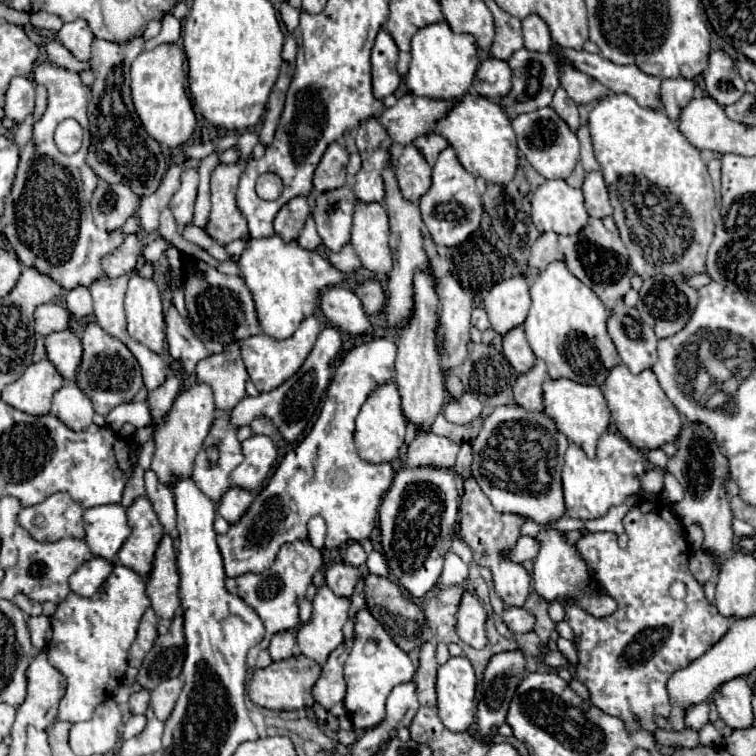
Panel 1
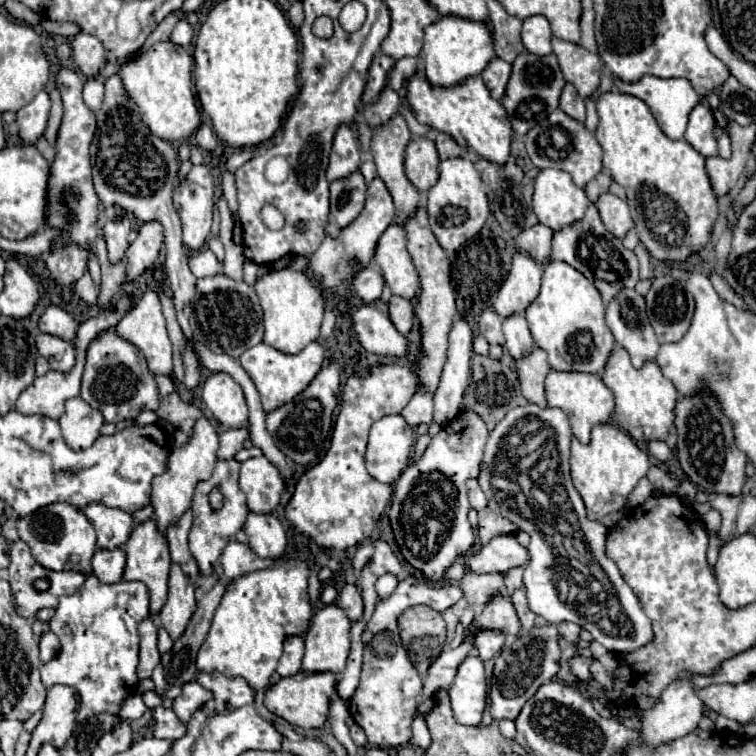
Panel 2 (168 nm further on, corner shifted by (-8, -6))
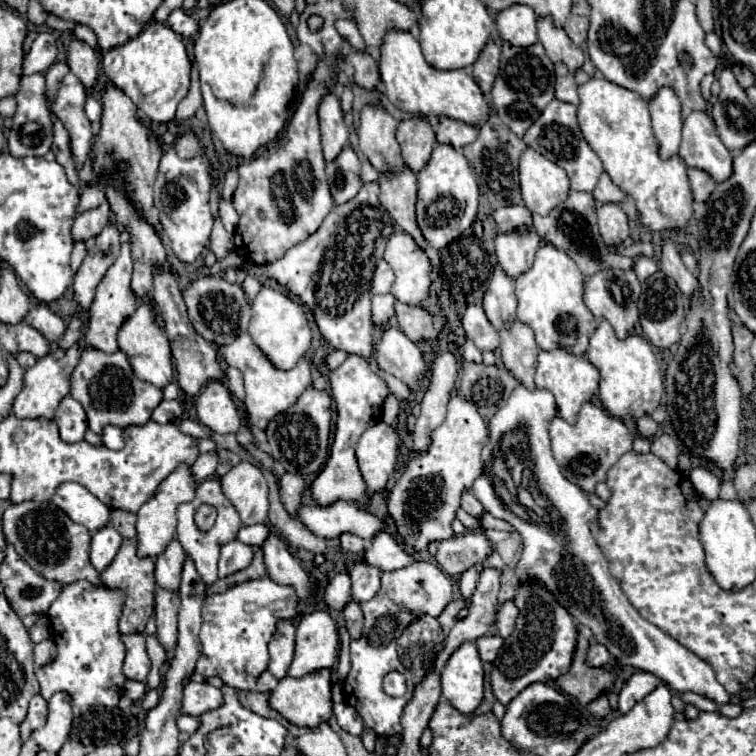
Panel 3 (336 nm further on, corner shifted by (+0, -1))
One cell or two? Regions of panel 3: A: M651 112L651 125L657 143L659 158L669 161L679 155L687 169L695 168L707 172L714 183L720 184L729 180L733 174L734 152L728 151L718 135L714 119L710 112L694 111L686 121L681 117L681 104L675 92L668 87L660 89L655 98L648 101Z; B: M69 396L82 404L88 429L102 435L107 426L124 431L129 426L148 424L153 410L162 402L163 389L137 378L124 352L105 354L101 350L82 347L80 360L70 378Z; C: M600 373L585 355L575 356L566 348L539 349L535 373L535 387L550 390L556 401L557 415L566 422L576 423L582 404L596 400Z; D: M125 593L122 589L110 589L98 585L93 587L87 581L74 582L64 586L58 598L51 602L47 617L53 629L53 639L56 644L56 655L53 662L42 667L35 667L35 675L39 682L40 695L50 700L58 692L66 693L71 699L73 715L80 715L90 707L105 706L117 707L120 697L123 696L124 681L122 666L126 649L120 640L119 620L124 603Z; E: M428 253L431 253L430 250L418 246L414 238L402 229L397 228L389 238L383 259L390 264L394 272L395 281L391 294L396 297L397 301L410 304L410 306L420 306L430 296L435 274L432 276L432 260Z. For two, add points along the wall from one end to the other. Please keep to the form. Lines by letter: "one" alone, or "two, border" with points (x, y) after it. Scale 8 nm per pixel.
A: two, border (683, 121), (680, 129), (679, 154)
B: one
C: one
D: one
E: one

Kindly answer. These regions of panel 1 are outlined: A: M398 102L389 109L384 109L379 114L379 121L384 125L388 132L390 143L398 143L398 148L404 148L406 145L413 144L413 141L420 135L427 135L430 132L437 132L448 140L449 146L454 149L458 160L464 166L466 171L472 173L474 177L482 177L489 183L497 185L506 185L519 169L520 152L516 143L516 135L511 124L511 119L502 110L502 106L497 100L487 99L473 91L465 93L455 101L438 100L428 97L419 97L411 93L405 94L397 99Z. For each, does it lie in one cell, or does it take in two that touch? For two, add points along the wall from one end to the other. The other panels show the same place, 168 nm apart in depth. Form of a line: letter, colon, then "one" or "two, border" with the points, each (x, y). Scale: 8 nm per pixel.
A: two, border (453, 101), (447, 111), (433, 125), (435, 131)

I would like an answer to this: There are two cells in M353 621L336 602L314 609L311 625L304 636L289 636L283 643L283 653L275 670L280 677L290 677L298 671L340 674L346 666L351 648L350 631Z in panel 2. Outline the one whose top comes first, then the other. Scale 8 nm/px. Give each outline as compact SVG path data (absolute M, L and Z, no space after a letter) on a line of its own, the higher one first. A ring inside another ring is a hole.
M336 602L314 609L310 628L303 636L305 652L301 670L308 673L331 671L331 673L340 674L346 666L351 648L350 631L352 623L353 621L350 621L344 609L339 607Z
M289 636L283 643L283 653L275 670L280 677L290 677L301 671L305 646L303 636Z

